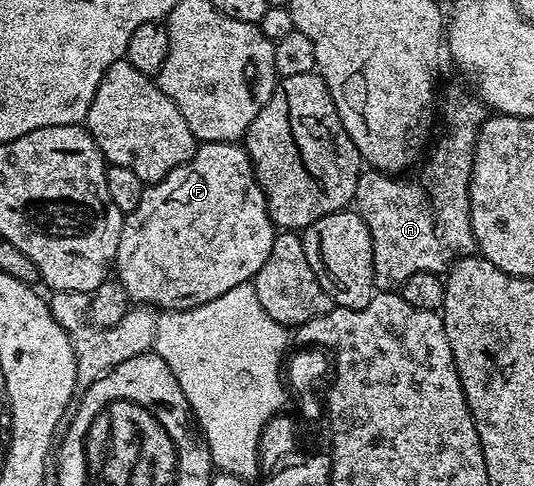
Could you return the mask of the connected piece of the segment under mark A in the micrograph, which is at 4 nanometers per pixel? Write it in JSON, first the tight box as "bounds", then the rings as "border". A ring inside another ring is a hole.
{"bounds":[353,92,489,290],"border":[[[451,92],[447,96],[447,101],[442,101],[441,104],[441,124],[444,124],[443,137],[439,141],[434,141],[433,147],[430,149],[429,155],[426,157],[425,163],[422,165],[423,176],[431,183],[431,200],[439,207],[439,228],[435,225],[435,212],[431,209],[431,204],[427,201],[427,196],[423,193],[423,188],[419,184],[414,184],[411,180],[403,180],[407,178],[400,178],[395,174],[388,174],[385,172],[376,172],[374,170],[360,171],[359,181],[357,182],[357,190],[355,191],[355,198],[353,201],[354,211],[359,213],[360,218],[365,222],[365,226],[369,226],[369,234],[373,242],[373,270],[375,271],[375,286],[379,290],[399,290],[402,289],[403,283],[409,278],[413,278],[413,274],[418,272],[434,272],[436,274],[443,274],[450,269],[451,265],[455,263],[456,259],[461,256],[472,255],[476,251],[475,235],[473,234],[473,226],[471,225],[471,203],[469,202],[469,186],[471,185],[471,171],[473,170],[473,158],[475,157],[475,143],[477,142],[477,134],[481,130],[484,120],[487,119],[489,112],[482,100],[478,96],[467,92]]]}

